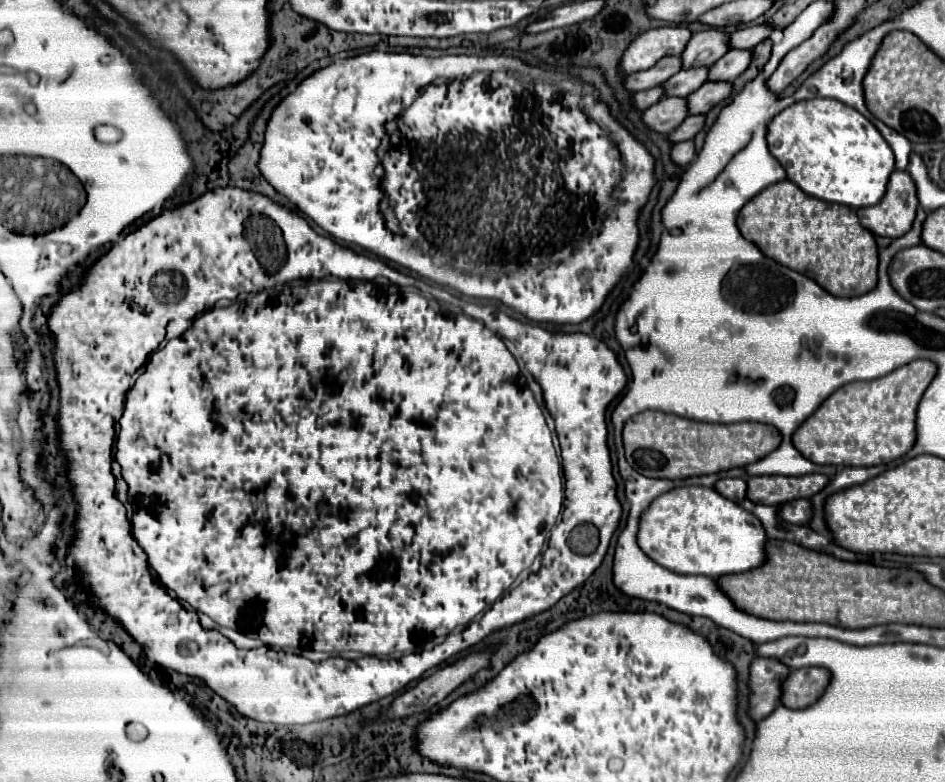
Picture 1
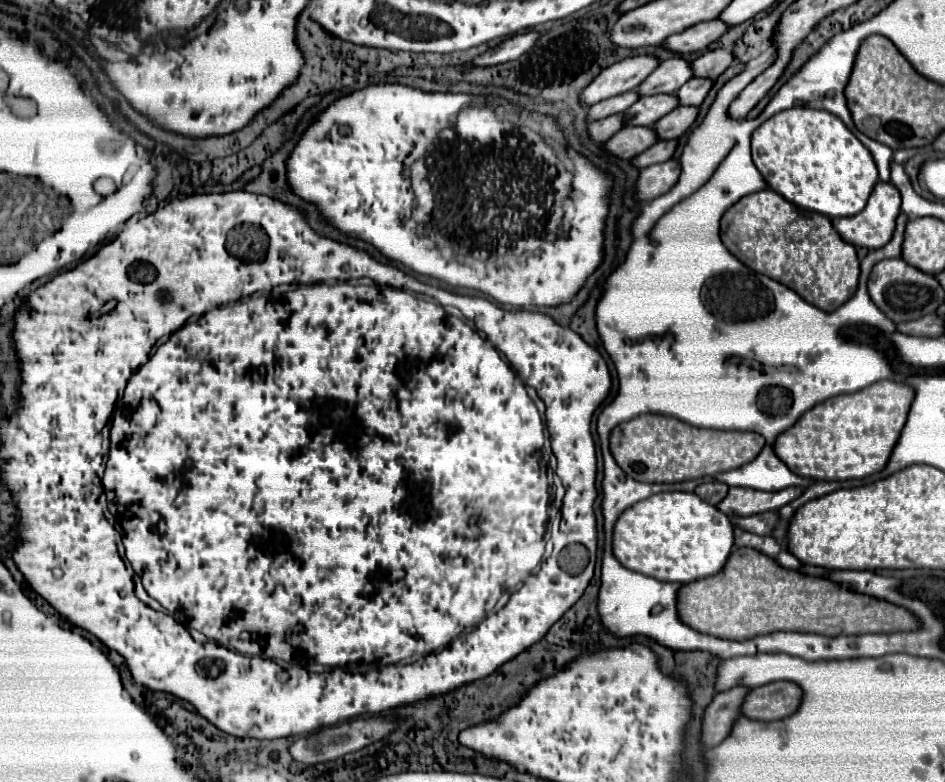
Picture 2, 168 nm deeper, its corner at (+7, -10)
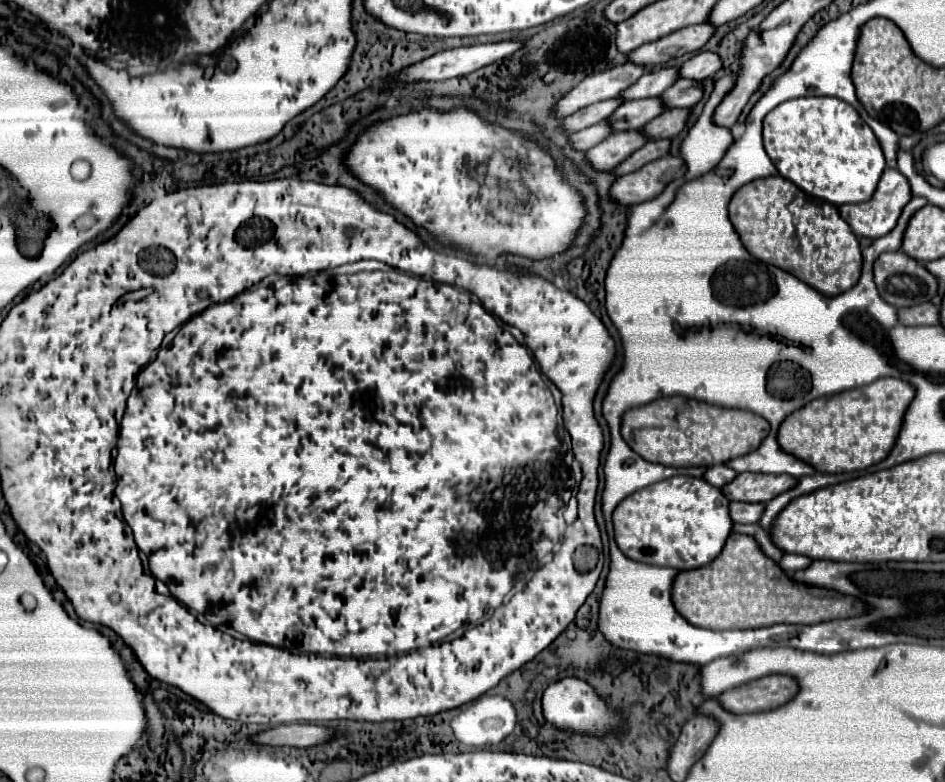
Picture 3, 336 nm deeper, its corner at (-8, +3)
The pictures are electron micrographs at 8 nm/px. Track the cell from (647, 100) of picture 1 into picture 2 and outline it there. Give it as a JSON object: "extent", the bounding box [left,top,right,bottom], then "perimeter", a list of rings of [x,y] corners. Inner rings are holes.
{"extent":[586,114,624,144],"perimeter":[[[614,114],[614,116],[608,116],[608,118],[598,120],[594,124],[588,124],[586,132],[588,132],[592,142],[602,144],[602,142],[610,140],[622,128],[622,122],[624,122],[624,116],[622,114]]]}

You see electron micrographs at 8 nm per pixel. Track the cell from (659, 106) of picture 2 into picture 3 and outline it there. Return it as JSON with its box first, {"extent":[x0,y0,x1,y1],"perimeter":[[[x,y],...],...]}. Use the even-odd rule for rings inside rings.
{"extent":[611,97,665,131],"perimeter":[[[647,97],[637,101],[625,101],[611,117],[613,131],[623,129],[643,129],[651,119],[661,115],[665,111],[661,97]]]}

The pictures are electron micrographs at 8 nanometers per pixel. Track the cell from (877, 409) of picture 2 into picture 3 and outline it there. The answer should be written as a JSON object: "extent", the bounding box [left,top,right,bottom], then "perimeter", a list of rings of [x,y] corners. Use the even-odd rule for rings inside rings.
{"extent":[779,377,915,473],"perimeter":[[[881,377],[871,385],[819,397],[791,413],[779,427],[783,451],[803,459],[823,473],[863,471],[883,461],[897,441],[903,417],[915,397],[915,387],[903,379]]]}

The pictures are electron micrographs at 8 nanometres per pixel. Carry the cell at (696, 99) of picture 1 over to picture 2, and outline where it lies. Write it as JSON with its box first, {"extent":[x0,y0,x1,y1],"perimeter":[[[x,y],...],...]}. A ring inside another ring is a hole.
{"extent":[652,106,698,140],"perimeter":[[[678,106],[670,114],[666,114],[662,120],[658,120],[652,128],[658,140],[678,140],[694,124],[696,116],[698,116],[698,108]]]}

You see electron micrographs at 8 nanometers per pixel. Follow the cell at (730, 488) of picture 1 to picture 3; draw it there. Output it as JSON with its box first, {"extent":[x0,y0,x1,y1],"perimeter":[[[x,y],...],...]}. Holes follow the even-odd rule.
{"extent":[703,465,735,487],"perimeter":[[[715,465],[715,467],[711,467],[711,469],[707,469],[707,473],[703,475],[705,477],[705,481],[709,481],[711,485],[715,485],[715,487],[723,487],[723,485],[727,485],[731,479],[735,479],[735,471],[731,469],[731,467],[727,467],[727,465]]]}

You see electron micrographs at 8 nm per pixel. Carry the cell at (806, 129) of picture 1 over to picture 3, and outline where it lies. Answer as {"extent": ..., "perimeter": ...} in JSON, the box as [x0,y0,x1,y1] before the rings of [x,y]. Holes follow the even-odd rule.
{"extent":[763,97,885,205],"perimeter":[[[797,97],[777,105],[763,121],[763,145],[785,179],[833,205],[871,199],[885,171],[883,151],[871,127],[849,103],[835,97]]]}

